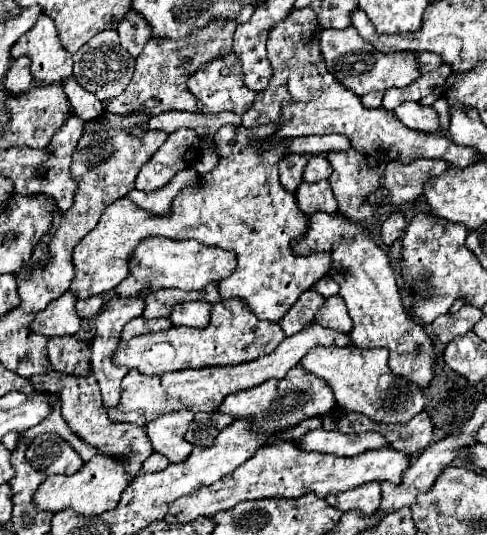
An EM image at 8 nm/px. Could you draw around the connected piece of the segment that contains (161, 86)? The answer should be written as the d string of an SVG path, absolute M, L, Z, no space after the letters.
M216 20L216 24L210 24L210 28L204 28L204 32L192 32L192 40L188 40L188 44L180 44L180 40L148 40L142 54L136 58L136 72L132 82L120 96L104 102L104 110L114 116L156 116L168 110L198 112L196 98L192 92L188 92L186 80L208 60L232 50L232 36L236 26L236 20Z

